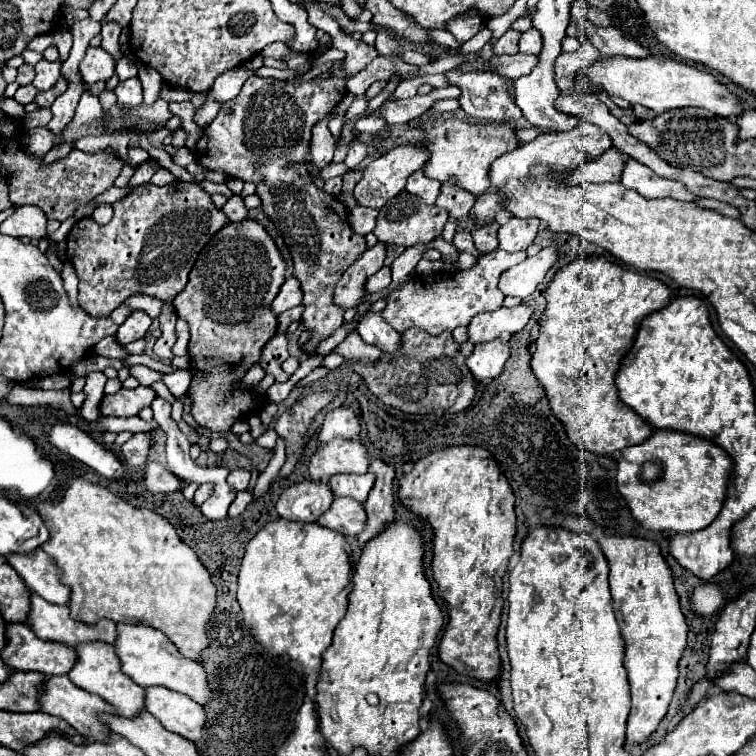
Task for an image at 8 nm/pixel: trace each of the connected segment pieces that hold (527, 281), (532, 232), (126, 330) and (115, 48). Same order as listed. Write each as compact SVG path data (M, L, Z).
M542 248L536 256L530 256L518 266L506 270L506 274L500 278L500 290L506 296L516 296L520 300L530 296L558 258L560 254L556 248Z
M510 218L506 224L500 226L498 230L498 240L500 240L500 248L506 252L518 252L518 250L526 250L538 232L540 222L536 218L532 220L520 220L520 218Z
M134 310L134 314L130 314L130 320L126 320L126 322L118 328L116 340L118 340L122 346L124 346L124 344L130 344L130 342L136 342L136 340L140 340L140 338L146 336L150 324L152 324L152 320L150 320L148 314Z
M108 22L102 26L102 48L112 56L112 58L118 58L120 56L120 44L118 44L118 38L120 38L120 24L116 22Z

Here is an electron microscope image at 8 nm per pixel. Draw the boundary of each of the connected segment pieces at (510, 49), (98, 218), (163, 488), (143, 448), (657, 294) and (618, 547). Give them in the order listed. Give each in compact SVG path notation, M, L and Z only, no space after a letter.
M510 28L506 34L502 34L498 40L492 42L494 54L516 54L518 52L518 38L520 36L522 36L522 32Z
M100 204L100 206L94 210L92 220L98 222L98 224L102 224L102 226L108 224L108 222L112 220L112 206L110 206L110 204Z
M148 462L146 464L146 488L154 494L170 494L180 490L182 480L168 472L162 464L158 462Z
M134 434L124 446L122 446L122 456L126 464L130 466L142 466L146 462L150 450L150 438L146 434Z
M604 256L570 262L568 266L560 268L554 280L548 284L548 308L540 320L540 336L536 340L536 350L532 354L530 366L538 382L546 390L554 416L564 424L568 438L578 448L594 454L612 454L626 446L640 444L652 436L650 424L638 418L638 414L634 414L630 406L620 402L614 376L618 372L622 356L634 344L640 322L648 314L668 306L670 296L672 292L664 282L644 274L636 274L632 270L624 270L608 262Z
M548 508L542 510L542 516L570 530L586 530L600 544L610 564L610 590L616 620L626 642L624 666L632 686L632 712L628 716L626 740L644 742L668 712L668 704L674 696L678 678L678 660L686 648L688 626L672 584L672 572L662 558L658 544L652 540L614 538L614 534L606 534L596 522L584 520L580 516L562 518Z

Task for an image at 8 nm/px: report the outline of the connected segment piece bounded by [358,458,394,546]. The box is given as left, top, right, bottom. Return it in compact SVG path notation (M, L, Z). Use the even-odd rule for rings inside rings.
M372 458L370 472L376 474L376 484L368 494L368 500L364 502L366 506L366 528L358 534L358 544L364 546L372 538L376 538L388 524L394 522L394 508L392 508L392 480L394 480L394 468Z

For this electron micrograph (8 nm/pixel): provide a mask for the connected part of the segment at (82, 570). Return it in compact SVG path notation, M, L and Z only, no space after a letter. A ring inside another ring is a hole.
M74 478L70 480L68 488L62 490L62 494L58 496L58 500L48 500L48 502L40 502L38 504L38 512L42 514L42 520L46 522L46 528L50 530L50 542L46 542L46 546L42 548L46 554L50 554L56 562L58 562L58 568L62 568L64 572L64 582L68 582L72 586L72 600L70 600L70 616L78 622L84 622L88 626L94 626L96 620L100 618L108 618L112 622L136 622L136 624L146 624L146 626L154 626L158 630L162 630L174 644L176 648L180 650L180 654L188 660L202 660L202 650L208 648L208 622L210 622L210 616L216 608L216 586L212 584L210 580L210 572L200 564L198 556L194 554L192 548L188 548L180 536L176 534L174 526L162 518L160 514L152 512L152 510L142 510L142 508L134 508L130 506L126 500L114 496L108 488L102 488L102 486L94 486L90 482L86 482L84 478Z

